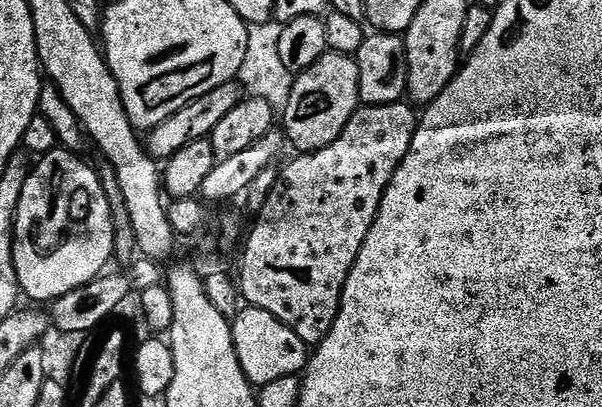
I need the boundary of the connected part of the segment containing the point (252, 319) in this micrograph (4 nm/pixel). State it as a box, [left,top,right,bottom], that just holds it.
[231,306,310,389]

